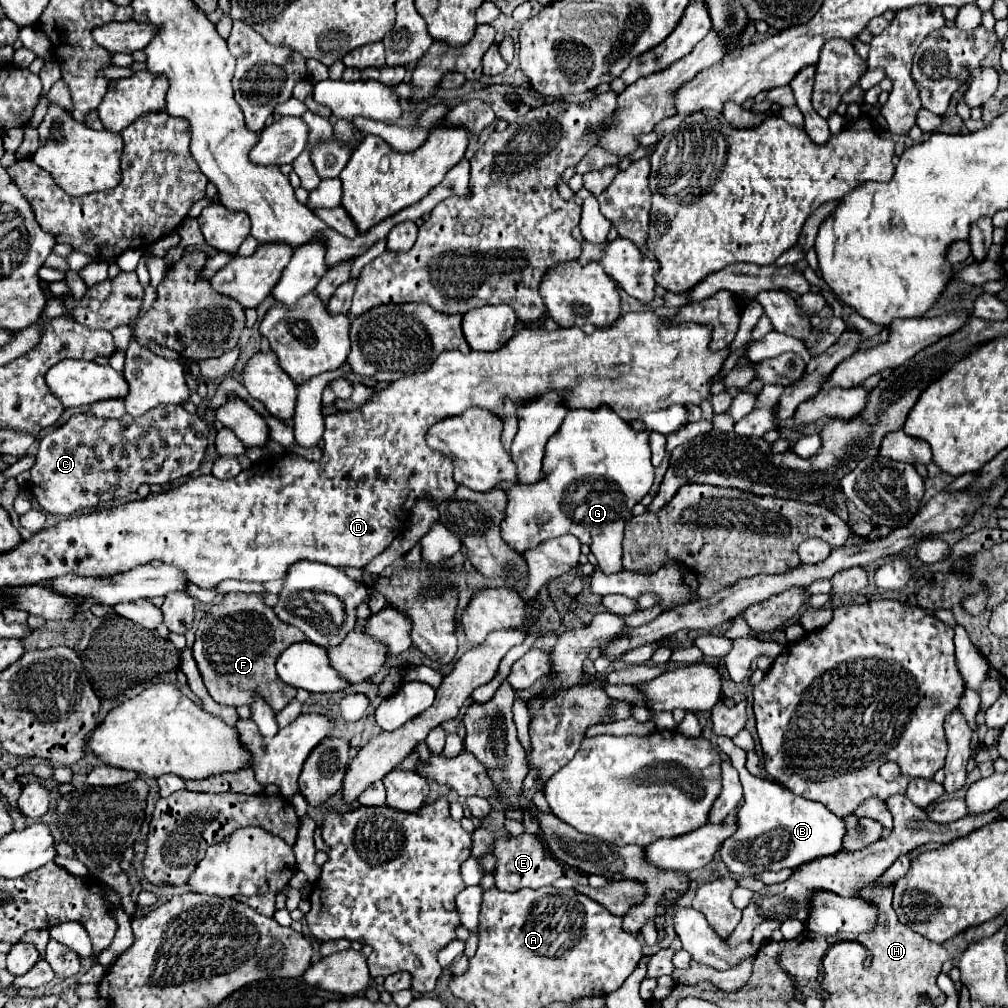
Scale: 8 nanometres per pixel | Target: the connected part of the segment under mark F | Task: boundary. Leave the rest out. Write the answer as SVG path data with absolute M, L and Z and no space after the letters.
M228 593L200 619L192 653L216 703L232 707L250 705L250 691L256 691L274 711L280 711L294 697L296 689L278 679L274 663L288 645L298 641L306 641L306 635L282 623L256 593Z

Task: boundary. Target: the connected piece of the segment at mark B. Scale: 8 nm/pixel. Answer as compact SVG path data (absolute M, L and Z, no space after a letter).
M718 737L718 747L728 755L732 765L740 773L742 787L748 789L748 801L744 801L742 809L738 809L736 823L738 831L730 835L720 847L720 857L730 873L736 877L744 875L758 875L766 869L780 871L780 869L796 869L810 859L818 859L824 855L834 855L842 849L844 837L844 823L836 817L828 807L818 801L796 797L794 793L786 791L774 781L762 779L752 775L746 769L746 753L744 749L736 747L730 737Z

